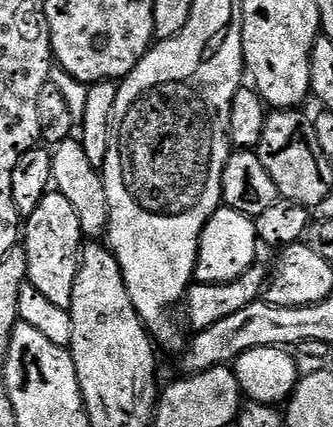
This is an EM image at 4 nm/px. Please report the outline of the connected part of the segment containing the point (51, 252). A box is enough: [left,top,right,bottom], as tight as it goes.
[24,189,84,308]

